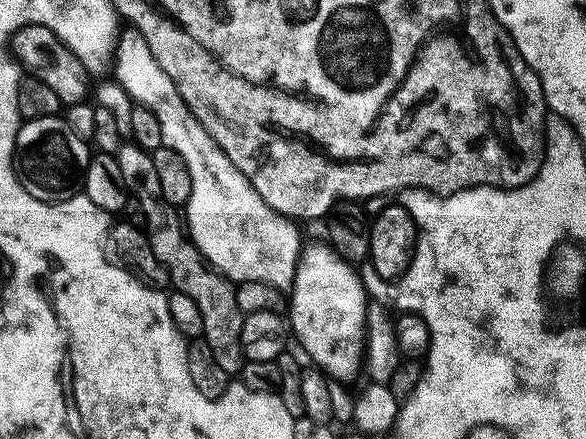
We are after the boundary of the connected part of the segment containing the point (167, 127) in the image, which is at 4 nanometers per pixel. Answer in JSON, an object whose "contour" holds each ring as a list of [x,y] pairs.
{"contour":[[[128,29],[125,35],[123,32],[119,36],[114,75],[133,104],[150,109],[158,117],[162,125],[163,146],[174,148],[190,169],[192,192],[186,204],[186,227],[204,258],[235,284],[266,281],[281,289],[291,288],[296,280],[296,265],[302,250],[297,224],[264,203],[248,178],[233,165],[230,157],[194,117],[174,81],[166,77],[154,53],[135,29]]]}

